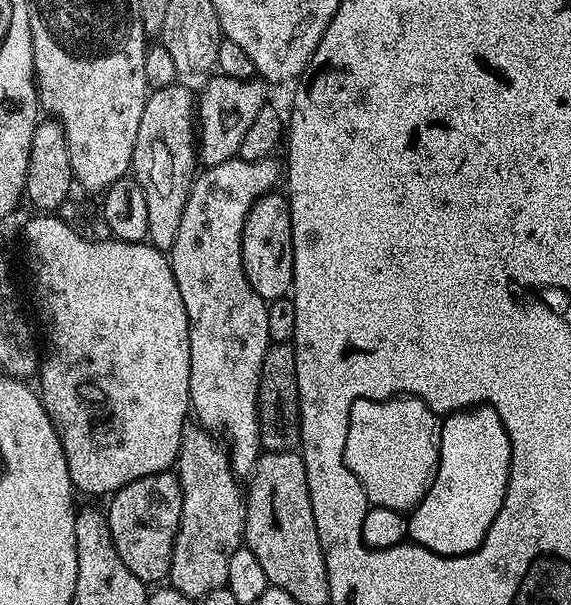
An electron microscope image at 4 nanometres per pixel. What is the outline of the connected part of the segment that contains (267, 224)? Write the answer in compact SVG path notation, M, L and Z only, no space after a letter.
M283 193L263 194L250 208L242 228L242 264L250 288L266 300L283 298L292 289L294 280L294 244L292 243L292 217L288 199Z

